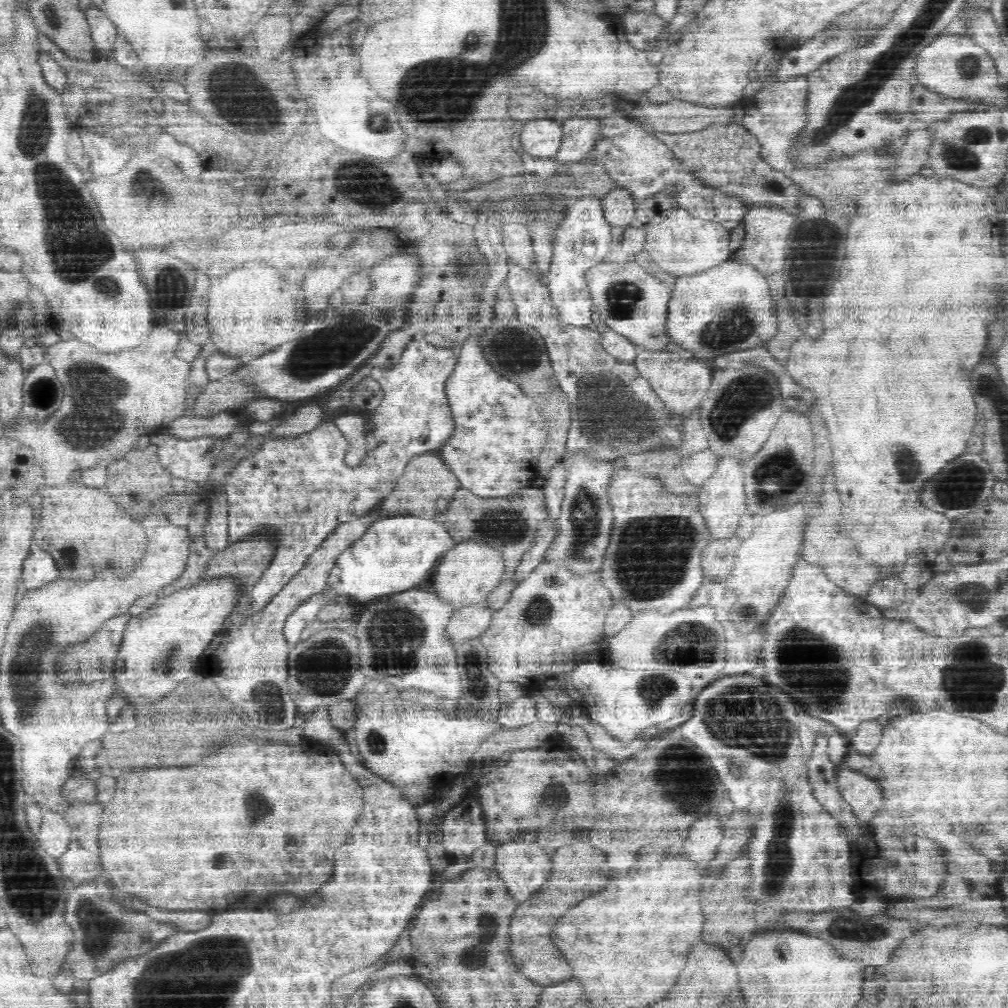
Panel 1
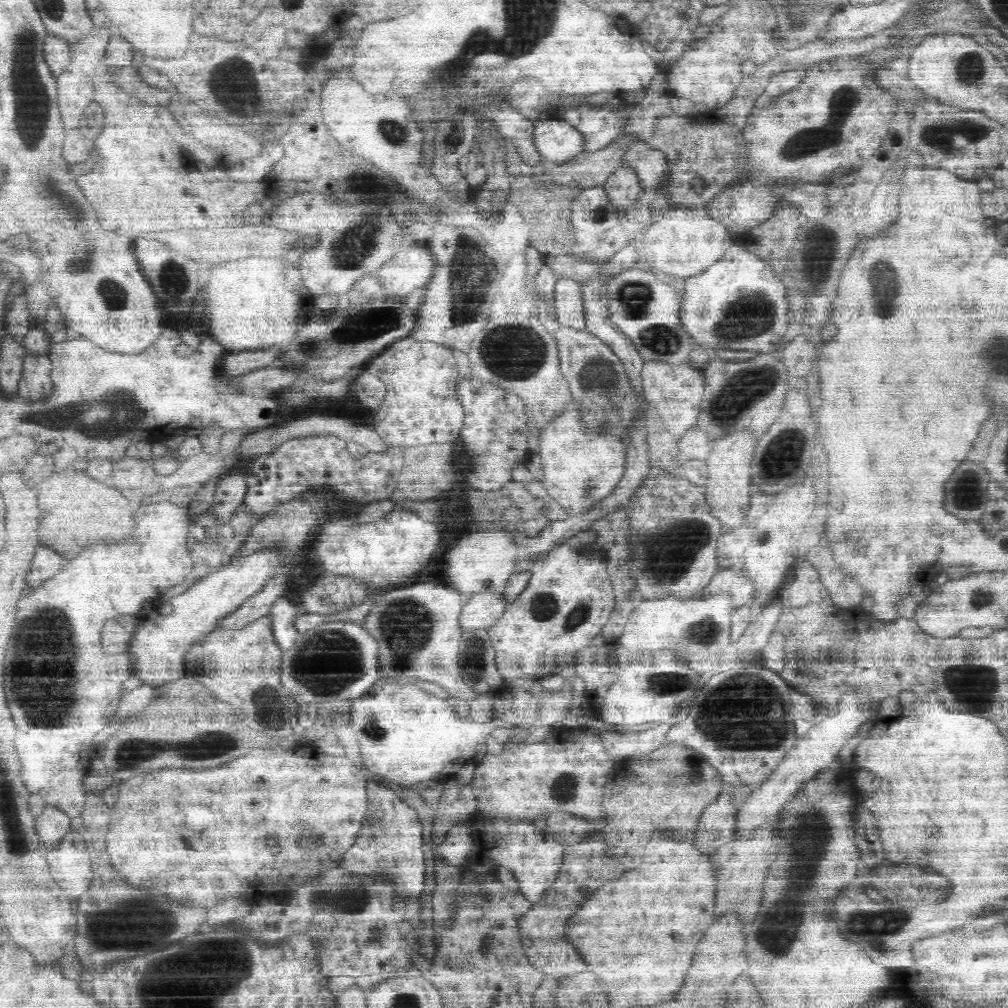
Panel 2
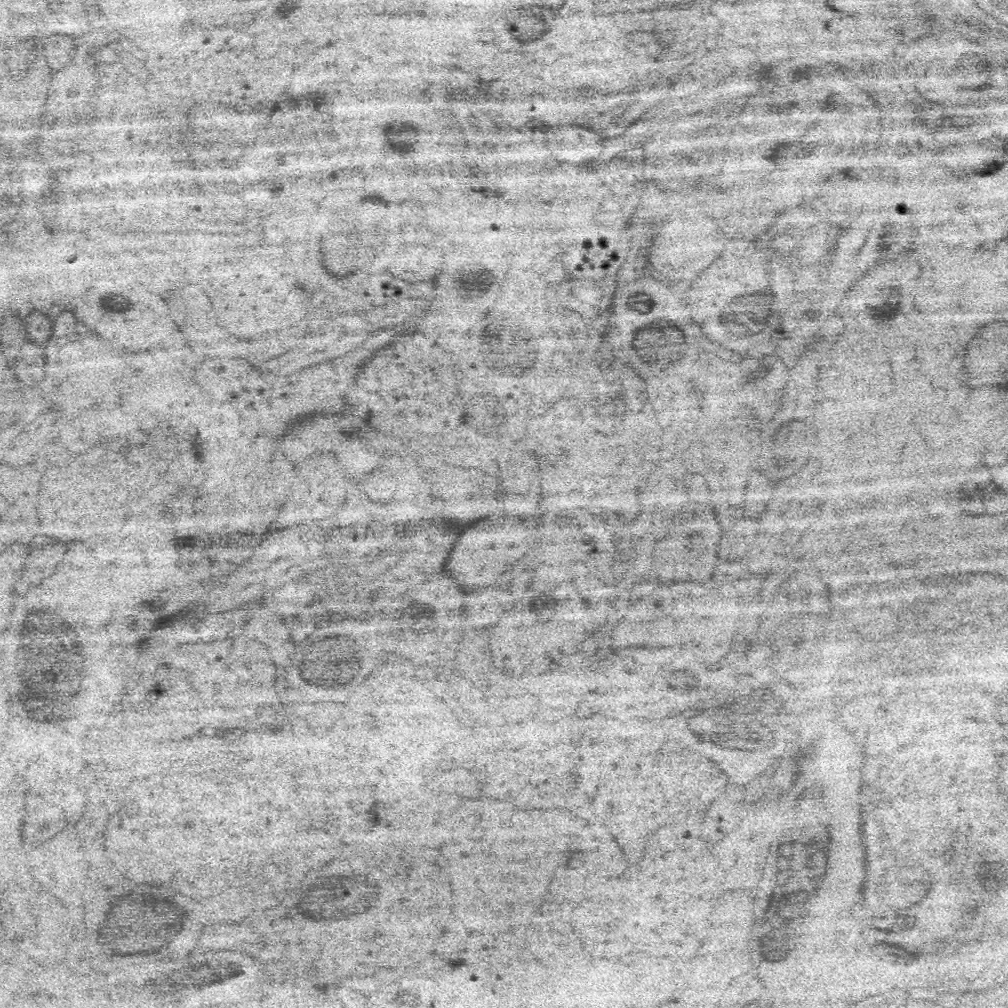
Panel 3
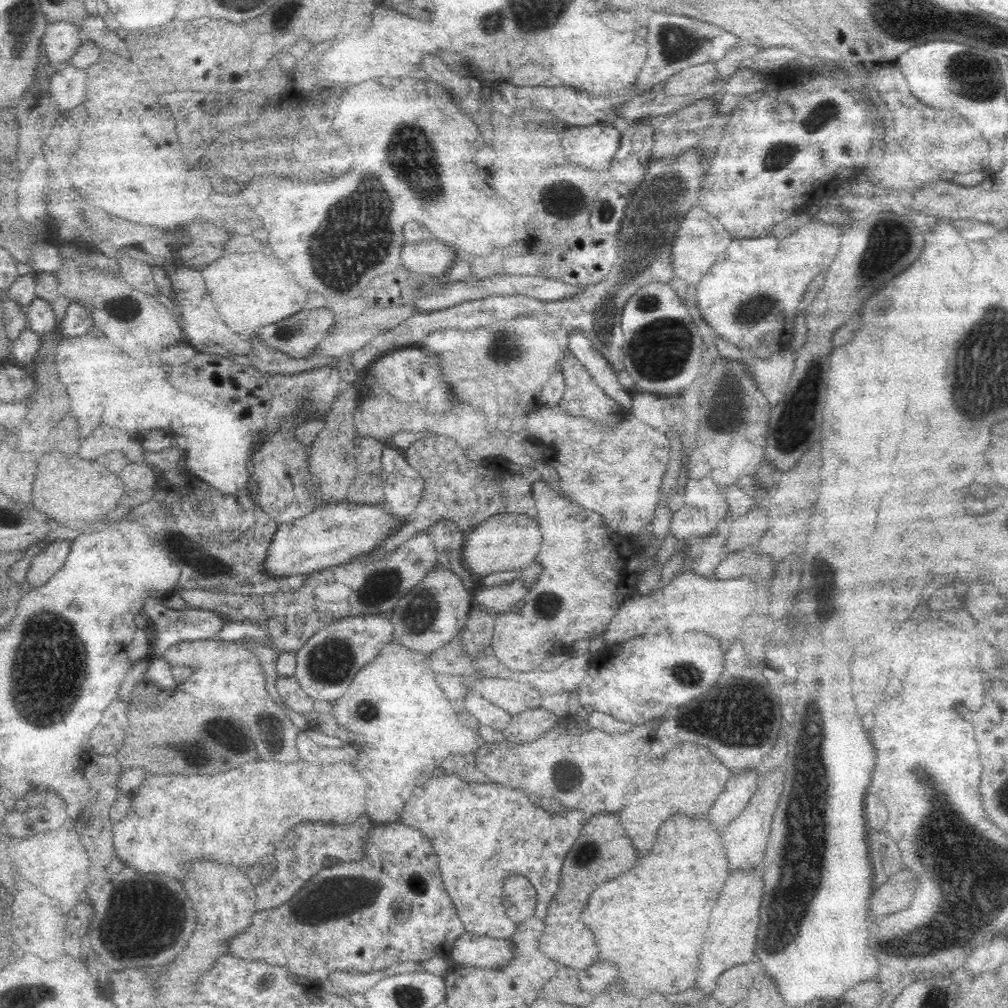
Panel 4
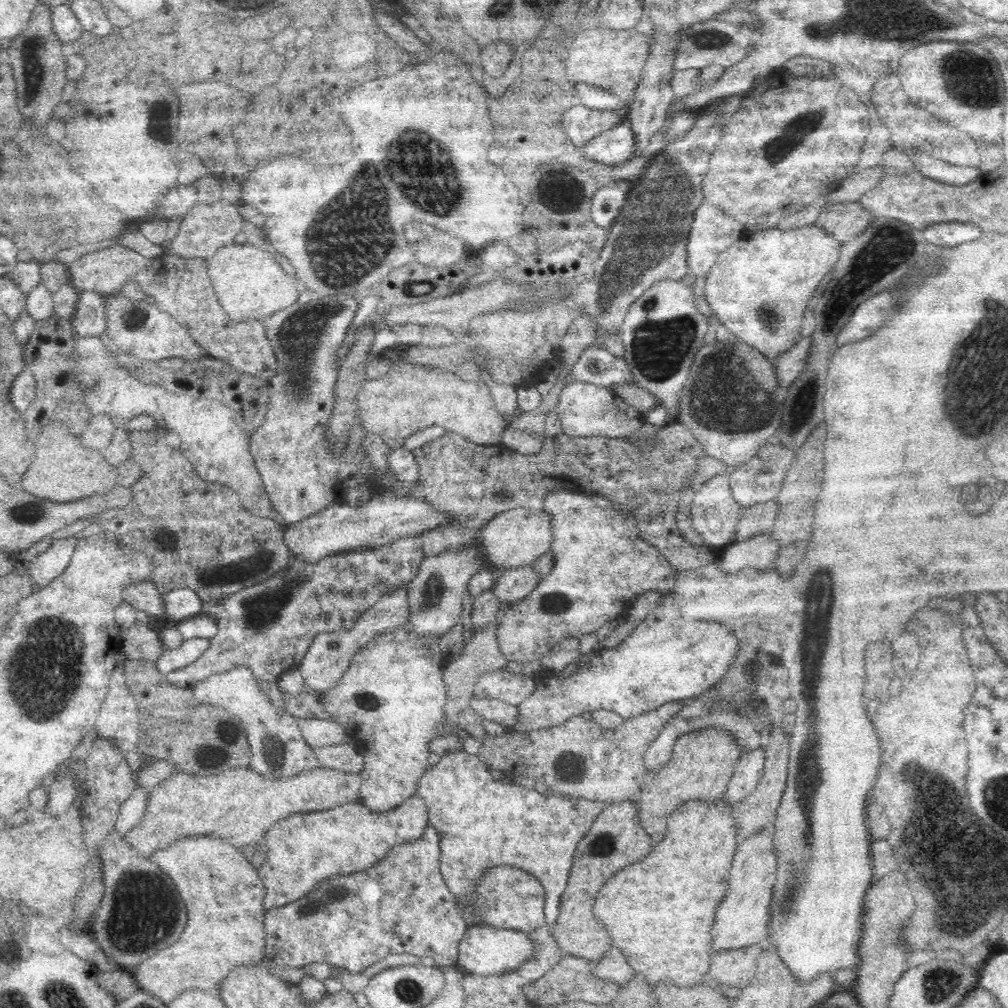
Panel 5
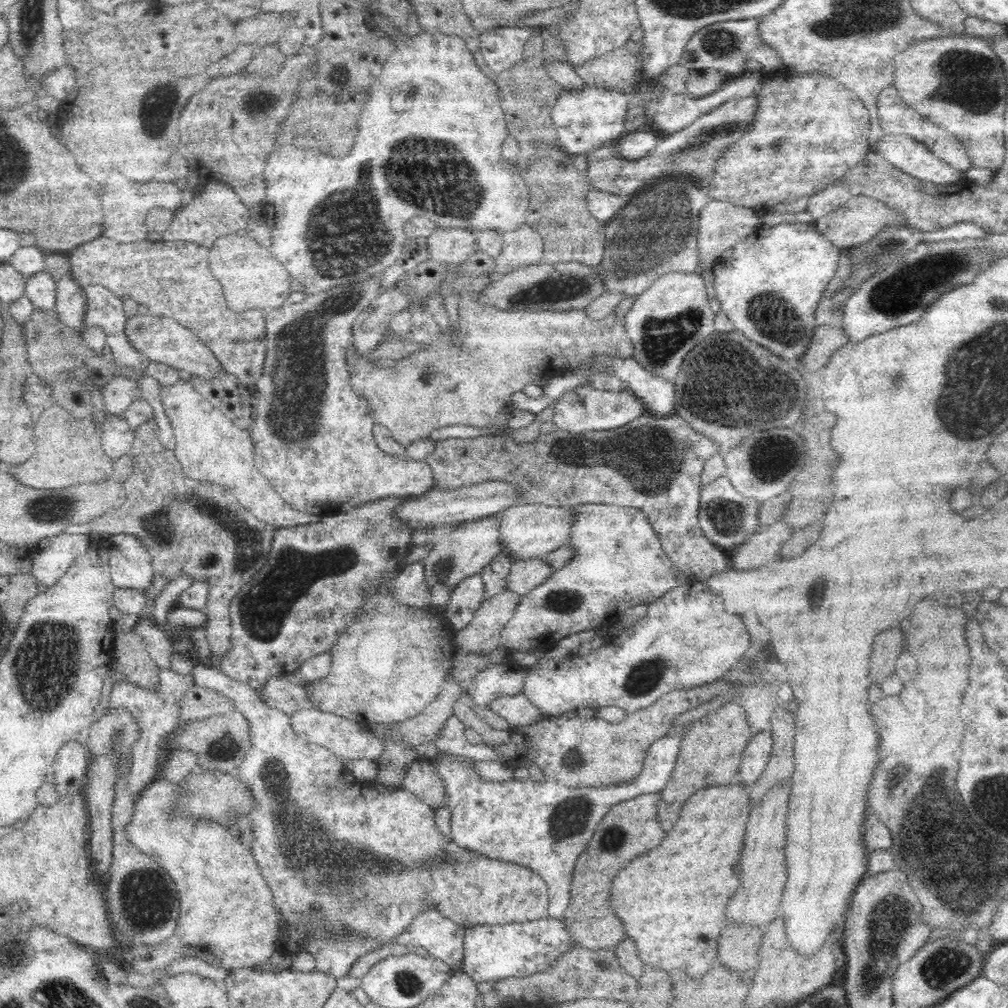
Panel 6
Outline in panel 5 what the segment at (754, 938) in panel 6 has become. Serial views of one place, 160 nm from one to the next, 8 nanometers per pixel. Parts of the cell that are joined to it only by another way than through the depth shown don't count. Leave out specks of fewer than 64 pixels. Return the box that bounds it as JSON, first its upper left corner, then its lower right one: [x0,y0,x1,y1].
[708,944,762,988]

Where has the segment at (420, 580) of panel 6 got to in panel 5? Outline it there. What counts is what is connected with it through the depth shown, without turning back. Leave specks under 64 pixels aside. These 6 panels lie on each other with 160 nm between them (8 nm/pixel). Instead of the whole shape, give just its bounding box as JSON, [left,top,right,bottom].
[298,582,409,695]

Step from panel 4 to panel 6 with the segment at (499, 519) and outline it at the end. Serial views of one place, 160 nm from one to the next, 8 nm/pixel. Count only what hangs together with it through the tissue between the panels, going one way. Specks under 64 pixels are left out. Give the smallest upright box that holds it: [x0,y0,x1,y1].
[499,504,575,560]

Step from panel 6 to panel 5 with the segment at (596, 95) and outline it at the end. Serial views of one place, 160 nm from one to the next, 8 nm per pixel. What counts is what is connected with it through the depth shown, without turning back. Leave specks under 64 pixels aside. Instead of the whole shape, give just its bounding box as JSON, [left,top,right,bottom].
[561,102,626,148]

